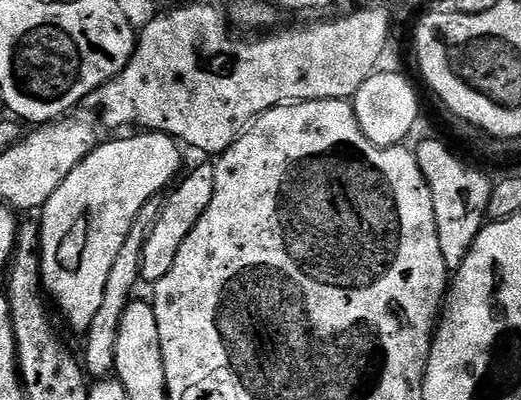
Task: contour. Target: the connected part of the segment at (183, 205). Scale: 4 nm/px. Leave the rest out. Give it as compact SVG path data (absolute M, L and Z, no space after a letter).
M215 163L200 164L167 193L162 214L158 214L158 222L154 222L142 252L140 278L145 285L148 283L148 286L154 286L159 280L166 278L166 274L170 274L170 266L174 266L174 258L178 258L178 250L182 250L182 242L186 242L190 230L198 226L198 218L206 214L206 206L210 206L210 198L214 198L215 173Z

